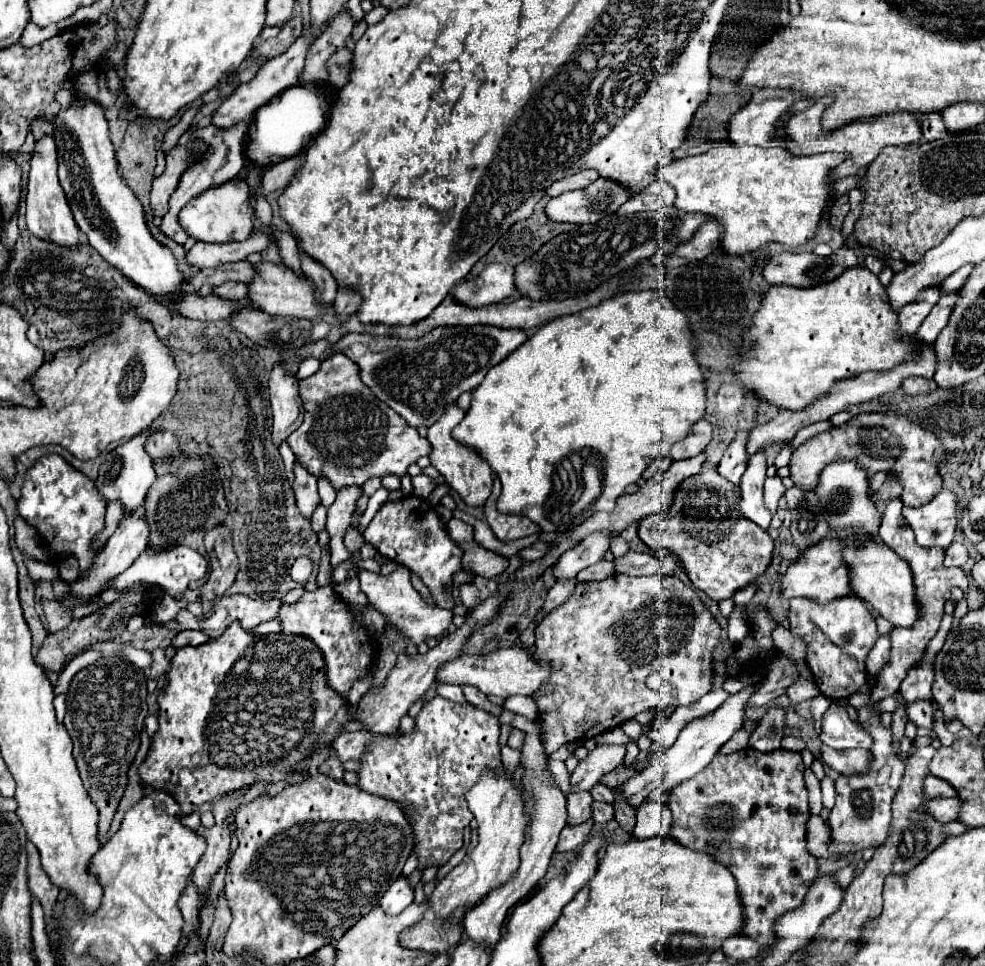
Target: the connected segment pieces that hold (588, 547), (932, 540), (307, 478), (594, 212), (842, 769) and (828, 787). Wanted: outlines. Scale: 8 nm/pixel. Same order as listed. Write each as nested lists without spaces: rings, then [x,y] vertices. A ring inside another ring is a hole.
[[[597,531],[585,537],[585,541],[581,541],[579,545],[575,545],[573,549],[565,551],[557,565],[555,565],[555,577],[557,579],[573,579],[577,577],[577,573],[597,561],[603,559],[603,555],[609,551],[611,539],[615,537],[615,533],[605,533],[605,531]]]
[[[945,489],[923,507],[903,507],[903,515],[923,547],[945,549],[951,545],[957,531],[959,501],[955,491]]]
[[[295,461],[293,465],[295,481],[293,481],[293,491],[297,497],[297,507],[303,517],[311,517],[313,509],[319,505],[319,493],[317,493],[317,477],[307,471],[301,461]]]
[[[599,177],[587,189],[567,191],[551,199],[545,211],[553,221],[567,221],[581,225],[599,221],[603,215],[615,213],[629,197],[631,191],[625,189],[625,185],[619,185],[613,179]]]
[[[821,745],[821,761],[825,761],[831,769],[839,771],[841,775],[863,775],[869,773],[871,767],[871,753],[865,749],[829,749],[827,745]]]
[[[825,777],[821,781],[821,789],[823,789],[823,807],[831,809],[833,803],[835,803],[835,785],[833,785],[833,779]]]

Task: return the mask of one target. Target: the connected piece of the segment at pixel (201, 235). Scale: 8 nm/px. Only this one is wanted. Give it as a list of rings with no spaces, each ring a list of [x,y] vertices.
[[[235,177],[233,181],[227,181],[225,185],[205,191],[201,197],[193,199],[193,203],[189,203],[189,207],[185,207],[179,213],[179,221],[183,229],[197,241],[207,241],[207,243],[247,239],[253,233],[253,219],[255,219],[255,209],[251,205],[249,187],[239,177]]]

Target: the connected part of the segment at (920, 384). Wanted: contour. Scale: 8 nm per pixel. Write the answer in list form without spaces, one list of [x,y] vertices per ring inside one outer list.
[[[909,377],[903,381],[903,391],[905,395],[923,395],[931,393],[937,389],[937,383],[933,379],[923,379],[923,377]]]

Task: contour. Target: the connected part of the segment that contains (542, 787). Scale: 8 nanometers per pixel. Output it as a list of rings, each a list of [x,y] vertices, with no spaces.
[[[517,715],[513,719],[513,727],[521,729],[527,733],[525,737],[525,745],[523,745],[523,767],[527,769],[525,775],[523,775],[523,781],[525,785],[529,785],[529,789],[535,791],[533,795],[533,829],[529,829],[529,837],[527,837],[527,843],[525,847],[521,847],[521,867],[517,869],[517,873],[505,881],[503,885],[491,889],[475,907],[471,907],[467,913],[465,913],[465,919],[463,919],[463,931],[465,935],[477,945],[477,947],[493,947],[499,937],[501,937],[501,927],[503,927],[503,921],[509,913],[511,907],[515,907],[521,899],[525,899],[531,889],[539,883],[539,879],[543,879],[547,867],[549,867],[549,861],[551,861],[551,855],[555,853],[555,847],[557,847],[557,841],[559,841],[559,833],[561,829],[567,825],[567,811],[565,811],[565,795],[549,783],[549,775],[545,771],[545,765],[547,765],[547,757],[543,753],[543,745],[541,745],[541,739],[539,739],[539,731],[535,729],[535,721],[529,721],[521,715]]]

